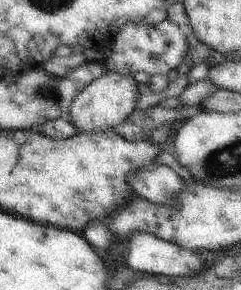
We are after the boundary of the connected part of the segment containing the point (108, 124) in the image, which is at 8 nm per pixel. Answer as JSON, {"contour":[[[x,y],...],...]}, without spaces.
{"contour":[[[108,71],[107,74],[90,82],[87,88],[77,94],[66,118],[75,126],[77,133],[105,132],[114,129],[136,111],[141,97],[138,84],[133,74],[123,76],[119,72]]]}

